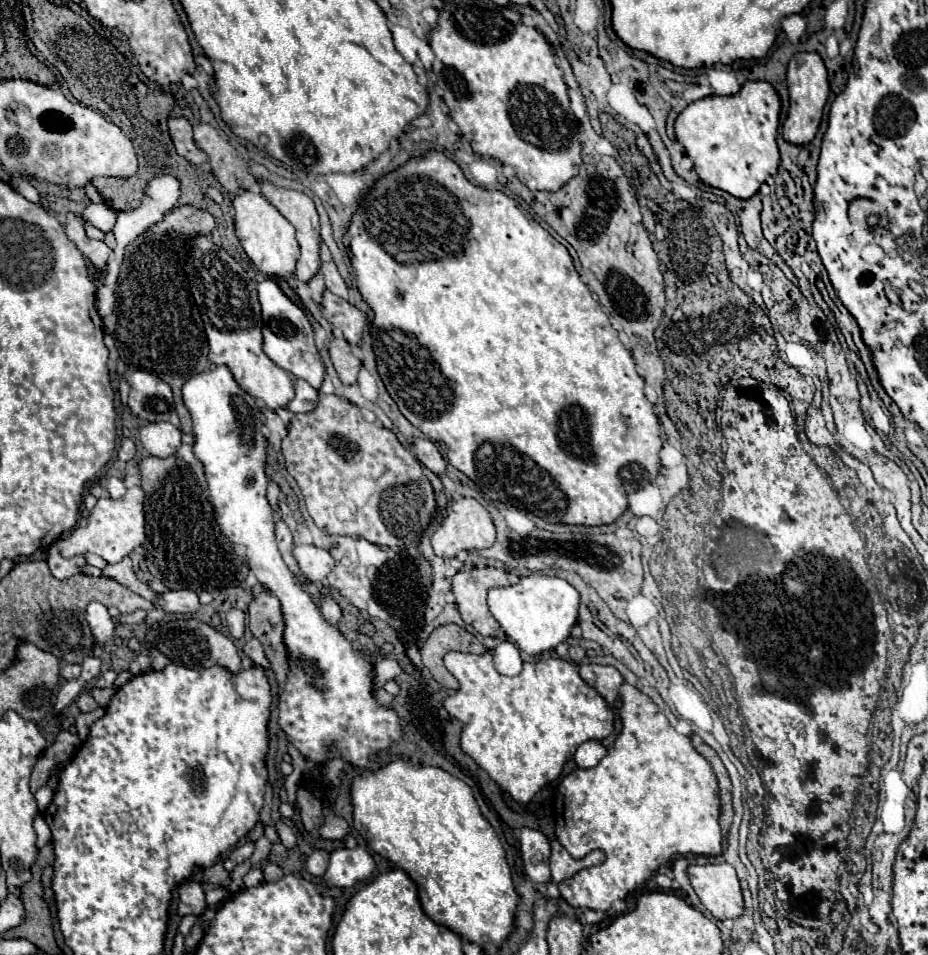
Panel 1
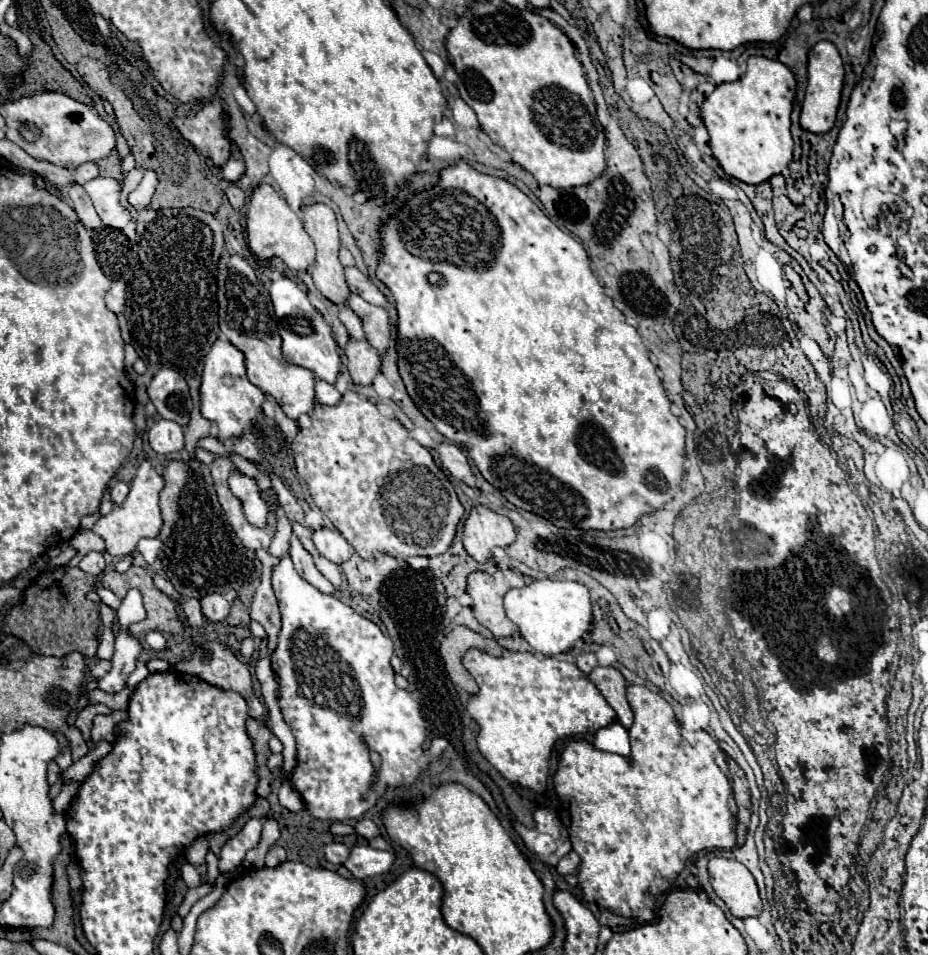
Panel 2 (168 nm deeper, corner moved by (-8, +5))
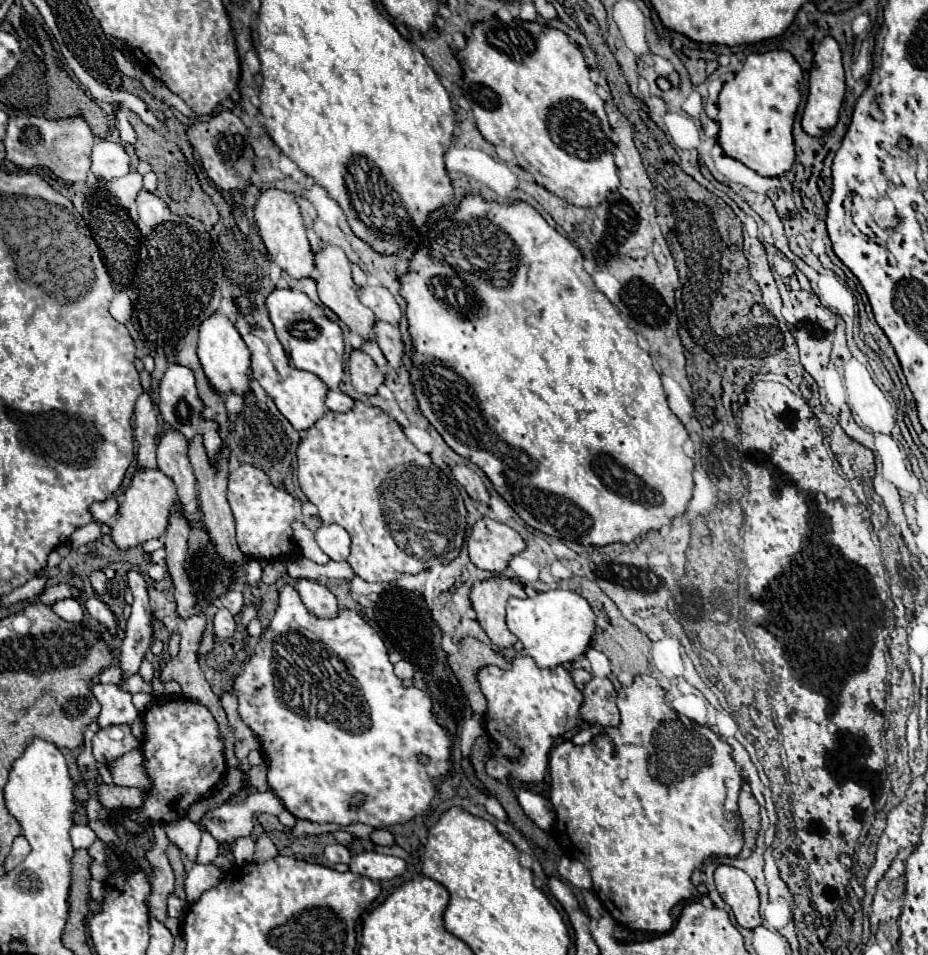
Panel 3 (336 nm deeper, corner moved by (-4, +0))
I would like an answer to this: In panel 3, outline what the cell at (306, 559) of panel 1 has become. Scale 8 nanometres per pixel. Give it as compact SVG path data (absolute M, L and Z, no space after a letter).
M322 525L316 531L316 543L332 561L344 561L350 553L350 535L340 525Z

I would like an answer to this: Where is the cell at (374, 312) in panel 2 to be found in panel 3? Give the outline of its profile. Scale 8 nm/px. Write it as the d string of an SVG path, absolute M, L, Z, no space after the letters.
M376 321L374 323L374 337L376 337L376 343L380 345L380 349L384 351L390 367L394 367L394 369L400 367L402 359L404 359L404 343L402 343L400 329L390 323Z

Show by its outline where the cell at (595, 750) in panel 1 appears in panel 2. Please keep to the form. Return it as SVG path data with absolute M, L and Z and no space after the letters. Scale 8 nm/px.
M612 722L606 728L600 728L594 734L594 746L602 752L620 754L624 758L630 758L630 742L628 742L628 730L620 726L618 722Z

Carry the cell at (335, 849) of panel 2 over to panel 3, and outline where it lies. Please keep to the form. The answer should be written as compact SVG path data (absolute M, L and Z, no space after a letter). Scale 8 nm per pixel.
M340 843L328 845L324 849L324 855L328 857L330 863L350 863L350 851L344 845L340 845Z

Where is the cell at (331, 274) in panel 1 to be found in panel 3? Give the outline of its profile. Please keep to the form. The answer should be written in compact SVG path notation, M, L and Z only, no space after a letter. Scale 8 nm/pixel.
M362 287L360 289L360 301L374 311L374 315L380 321L398 325L402 319L400 305L396 303L394 295L386 287Z

